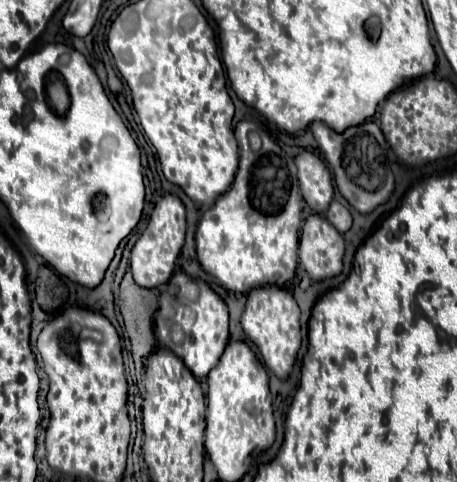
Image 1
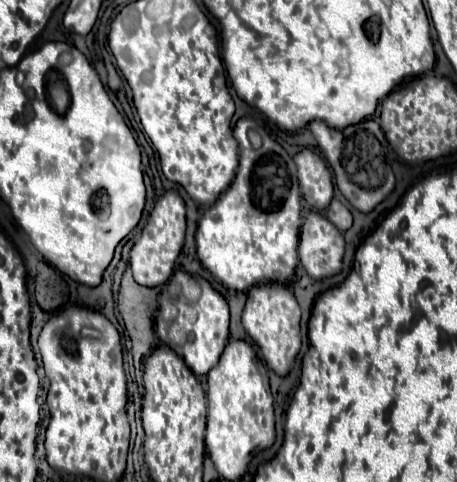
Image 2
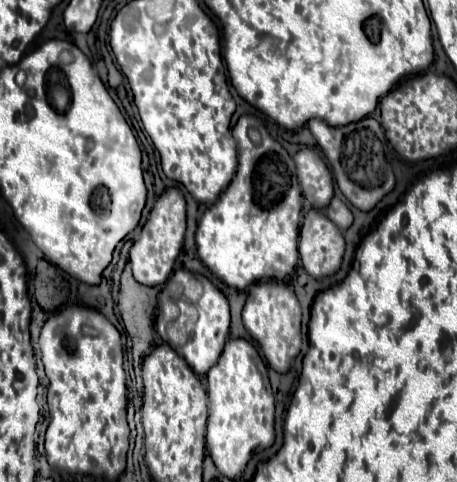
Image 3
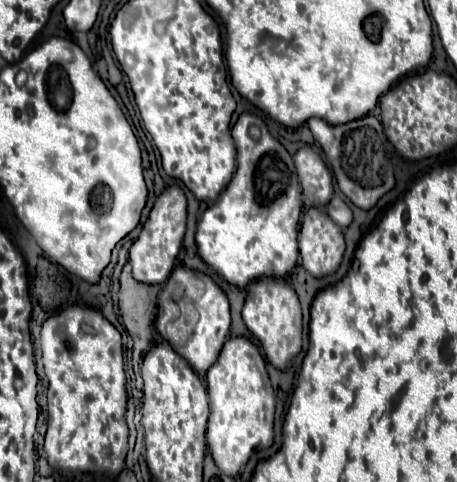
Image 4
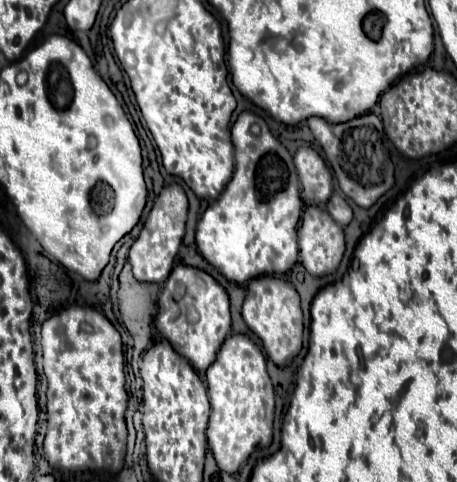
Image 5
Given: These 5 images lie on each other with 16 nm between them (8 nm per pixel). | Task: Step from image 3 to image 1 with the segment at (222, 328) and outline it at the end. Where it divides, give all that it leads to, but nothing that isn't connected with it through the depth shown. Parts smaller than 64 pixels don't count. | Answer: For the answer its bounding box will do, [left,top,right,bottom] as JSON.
[156,272,228,378]

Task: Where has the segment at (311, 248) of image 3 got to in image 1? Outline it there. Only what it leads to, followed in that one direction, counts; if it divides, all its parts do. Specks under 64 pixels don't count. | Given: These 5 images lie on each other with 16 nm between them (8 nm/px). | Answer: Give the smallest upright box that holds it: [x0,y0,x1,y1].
[300,214,344,280]

